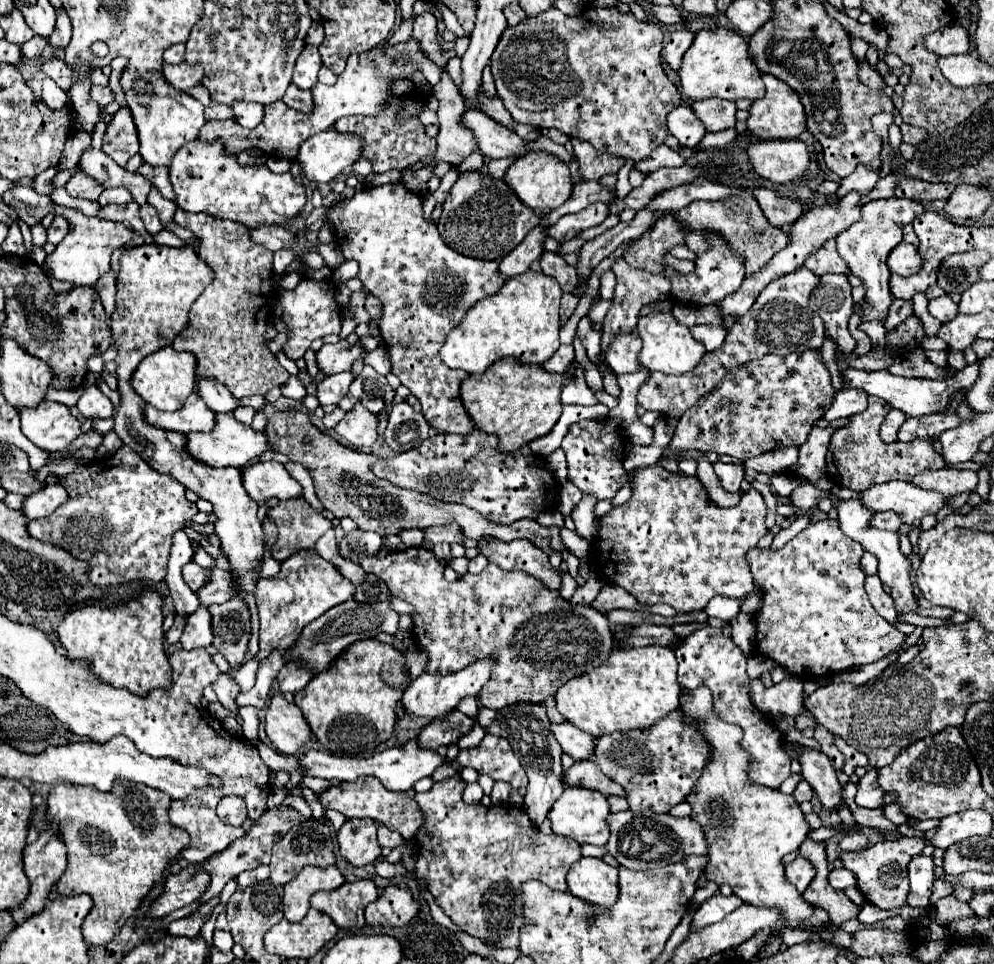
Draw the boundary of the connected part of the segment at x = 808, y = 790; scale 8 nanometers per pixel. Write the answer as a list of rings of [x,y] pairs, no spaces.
[[[802,780],[802,782],[799,782],[798,786],[796,786],[793,792],[793,796],[799,804],[805,801],[810,801],[813,795],[814,791],[812,790],[811,786],[806,782],[806,780]]]

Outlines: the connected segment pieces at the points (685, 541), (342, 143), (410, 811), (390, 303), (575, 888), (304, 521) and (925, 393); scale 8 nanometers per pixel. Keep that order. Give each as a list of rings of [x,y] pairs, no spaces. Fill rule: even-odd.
[[[654,464],[628,472],[628,478],[632,498],[598,518],[596,542],[600,562],[596,562],[596,570],[604,582],[624,588],[640,604],[664,602],[678,612],[704,610],[704,606],[718,594],[740,598],[752,592],[754,580],[744,556],[766,534],[766,504],[758,490],[750,488],[734,508],[720,508],[706,502],[702,482],[696,476],[686,476],[684,472],[672,474]]]
[[[320,132],[302,142],[296,156],[296,164],[310,182],[328,184],[346,166],[352,166],[360,158],[362,142],[356,136],[332,132]]]
[[[358,778],[356,782],[340,782],[338,786],[328,786],[326,790],[316,792],[316,800],[332,810],[342,812],[348,818],[372,818],[380,824],[390,826],[404,838],[412,838],[422,824],[422,814],[414,798],[408,798],[406,792],[388,792],[378,778]]]
[[[400,182],[378,188],[370,186],[362,192],[356,192],[352,198],[340,200],[330,208],[314,208],[306,218],[306,226],[312,225],[319,218],[324,218],[328,224],[332,224],[336,244],[340,246],[344,260],[358,262],[358,278],[374,296],[380,298],[384,306],[380,330],[392,360],[392,374],[396,374],[400,382],[408,386],[410,392],[420,400],[422,414],[434,430],[452,434],[472,432],[474,424],[460,402],[460,384],[470,374],[466,374],[466,370],[450,370],[442,362],[438,352],[446,340],[448,330],[462,320],[464,312],[478,300],[492,296],[502,288],[506,278],[498,274],[498,262],[468,258],[448,248],[440,238],[436,224],[430,224],[422,218],[422,198],[418,194],[410,194],[410,190],[406,190],[406,186],[402,186]]]
[[[580,858],[568,874],[568,892],[590,904],[610,908],[618,898],[618,868],[598,858]]]
[[[304,498],[278,502],[274,506],[274,520],[278,524],[274,556],[280,562],[296,550],[314,548],[316,540],[332,528],[332,522],[316,512]]]
[[[978,362],[966,366],[964,370],[960,370],[952,380],[904,378],[904,376],[894,376],[888,370],[878,370],[878,372],[862,372],[862,370],[854,370],[854,368],[846,370],[846,382],[852,388],[862,388],[862,390],[866,390],[866,394],[872,394],[872,396],[878,396],[878,398],[886,400],[892,408],[902,410],[910,418],[950,410],[950,402],[952,402],[954,392],[970,387],[976,378],[978,378]]]

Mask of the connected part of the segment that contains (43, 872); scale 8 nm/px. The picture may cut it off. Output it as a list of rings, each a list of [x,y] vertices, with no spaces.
[[[48,828],[40,834],[36,844],[26,846],[24,850],[24,872],[30,880],[30,896],[24,900],[20,910],[28,916],[38,914],[62,870],[66,870],[66,846],[58,838],[56,830]]]

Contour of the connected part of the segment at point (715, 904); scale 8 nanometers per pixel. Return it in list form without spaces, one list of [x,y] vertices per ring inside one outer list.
[[[714,894],[710,896],[694,914],[692,918],[692,932],[700,930],[708,924],[714,924],[718,920],[722,920],[724,916],[728,916],[732,910],[736,910],[742,904],[742,900],[738,896],[722,896],[722,894]]]

